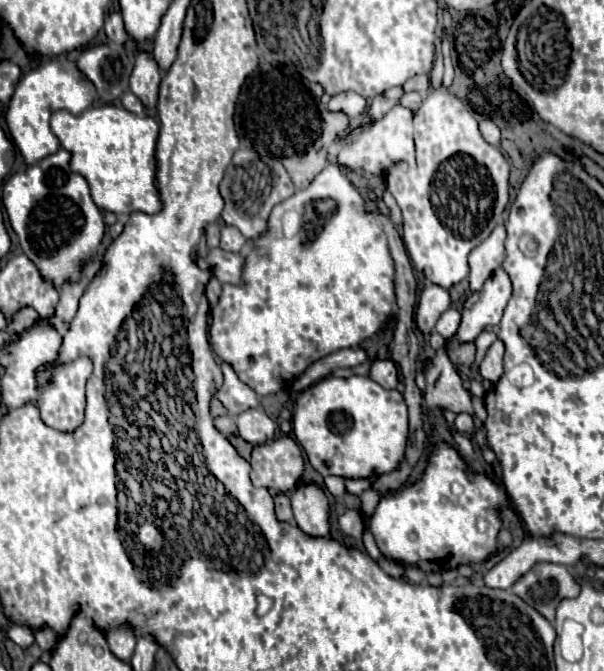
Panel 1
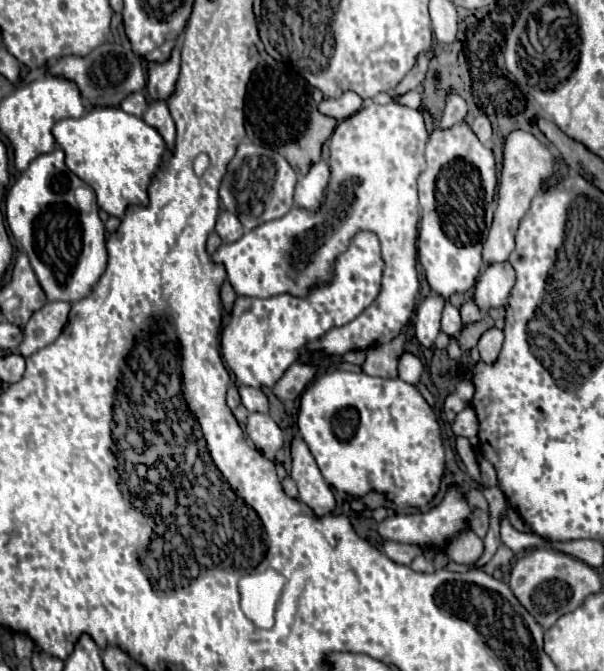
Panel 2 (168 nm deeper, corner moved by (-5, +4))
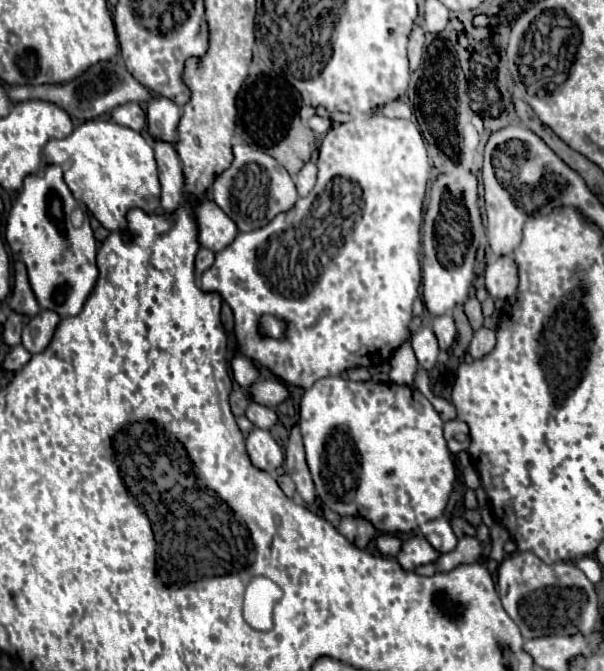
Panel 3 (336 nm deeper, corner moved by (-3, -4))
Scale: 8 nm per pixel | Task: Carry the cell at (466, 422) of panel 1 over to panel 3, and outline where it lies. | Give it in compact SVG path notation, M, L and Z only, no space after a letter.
M453 419L445 423L445 441L451 453L465 451L469 447L469 427L467 423Z

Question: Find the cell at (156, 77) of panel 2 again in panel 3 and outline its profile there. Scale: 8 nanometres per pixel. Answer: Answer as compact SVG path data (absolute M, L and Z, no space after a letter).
M165 97L153 99L147 109L147 133L151 135L151 141L159 137L159 141L173 143L179 117L181 117L181 107L177 107L173 101Z

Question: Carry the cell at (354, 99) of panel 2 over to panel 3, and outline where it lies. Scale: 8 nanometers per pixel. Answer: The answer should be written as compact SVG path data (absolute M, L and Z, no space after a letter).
M319 115L311 117L311 119L307 121L307 125L309 125L317 135L325 135L325 133L331 129L331 121L329 121L329 117L319 117Z

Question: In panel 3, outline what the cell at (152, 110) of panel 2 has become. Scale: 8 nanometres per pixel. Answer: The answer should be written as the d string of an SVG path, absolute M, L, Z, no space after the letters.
M155 143L155 161L161 181L161 211L175 213L183 201L183 171L171 143Z

